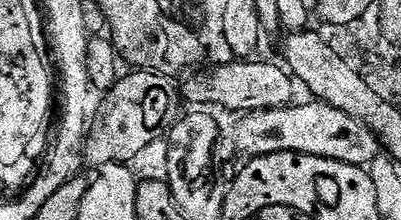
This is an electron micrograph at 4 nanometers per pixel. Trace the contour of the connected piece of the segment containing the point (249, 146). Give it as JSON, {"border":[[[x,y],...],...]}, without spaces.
{"border":[[[319,101],[307,102],[245,114],[236,127],[237,149],[245,151],[245,156],[248,157],[289,151],[326,157],[362,168],[367,168],[382,155],[376,134],[366,129],[366,125],[354,121],[354,117],[342,113],[342,109],[334,109]]]}

